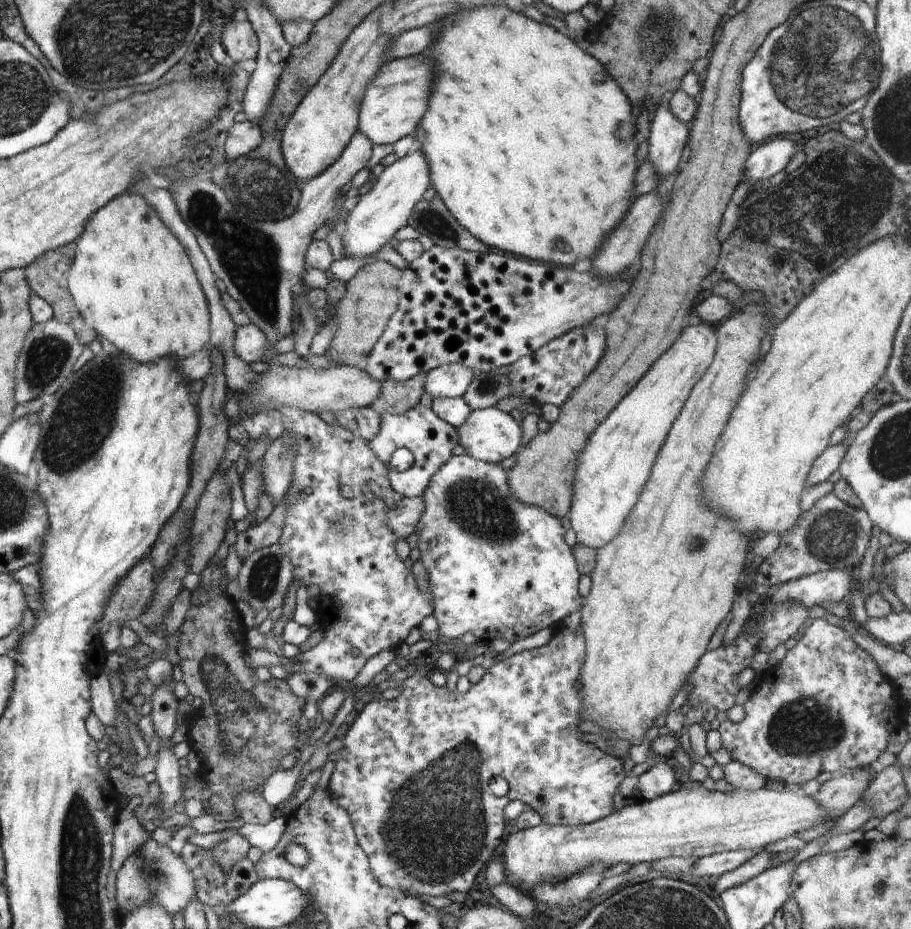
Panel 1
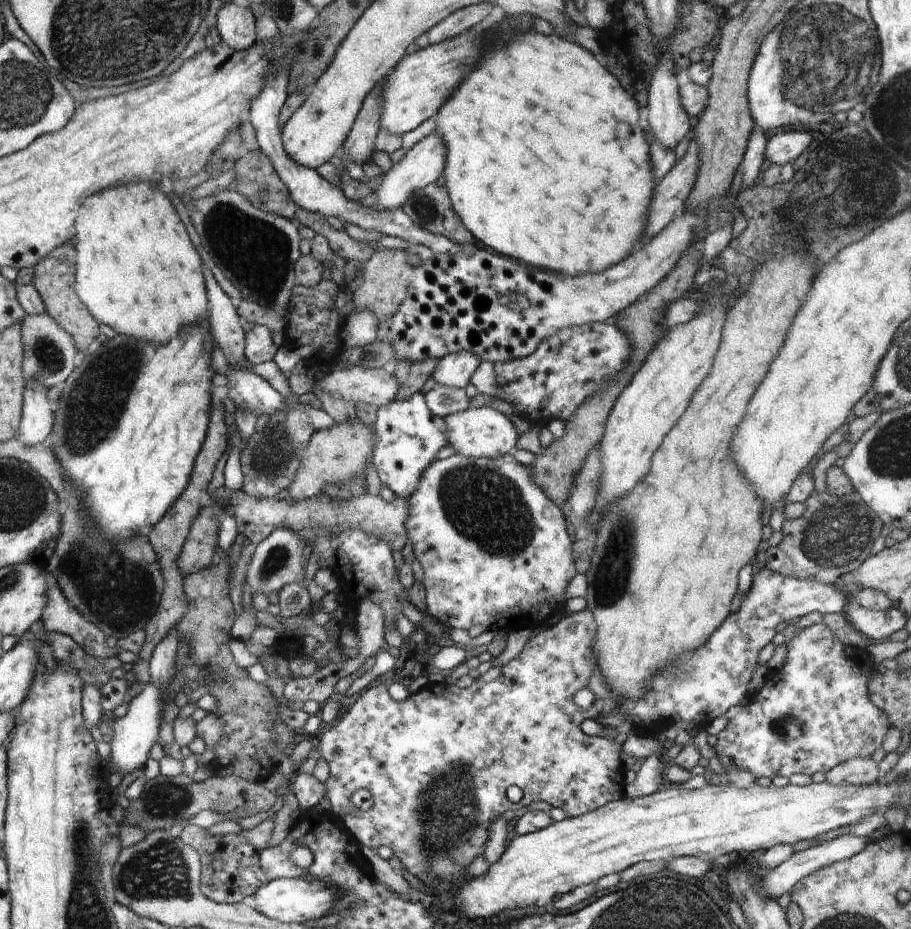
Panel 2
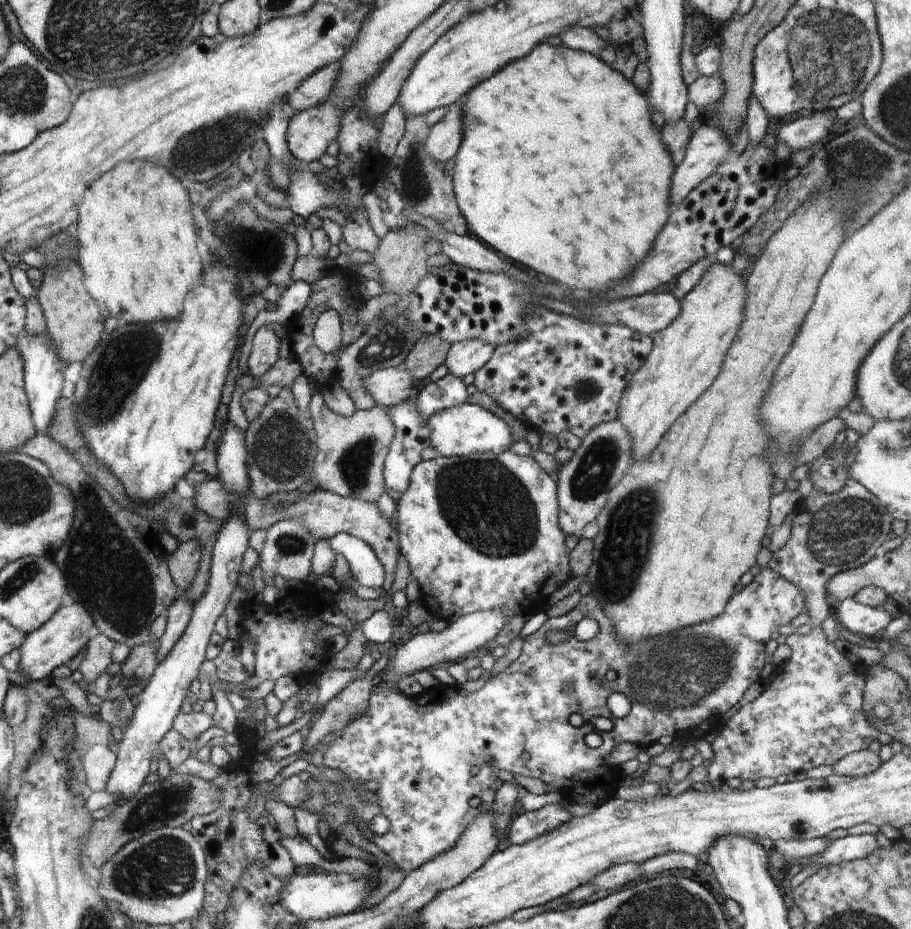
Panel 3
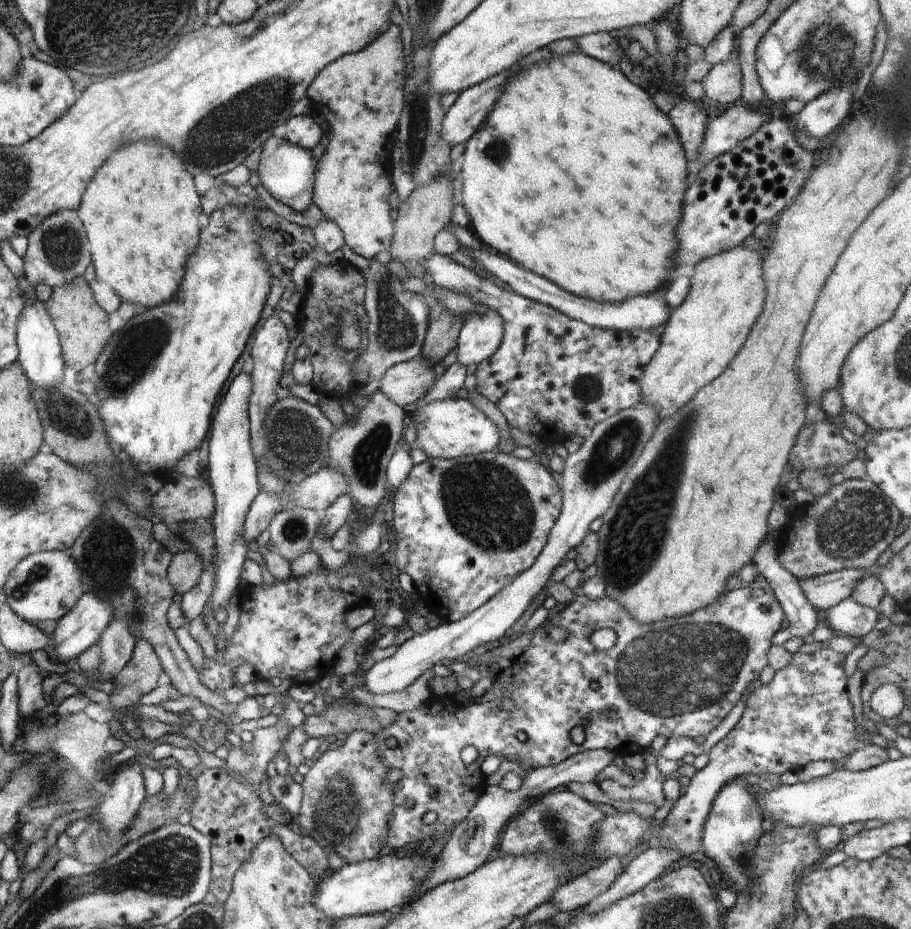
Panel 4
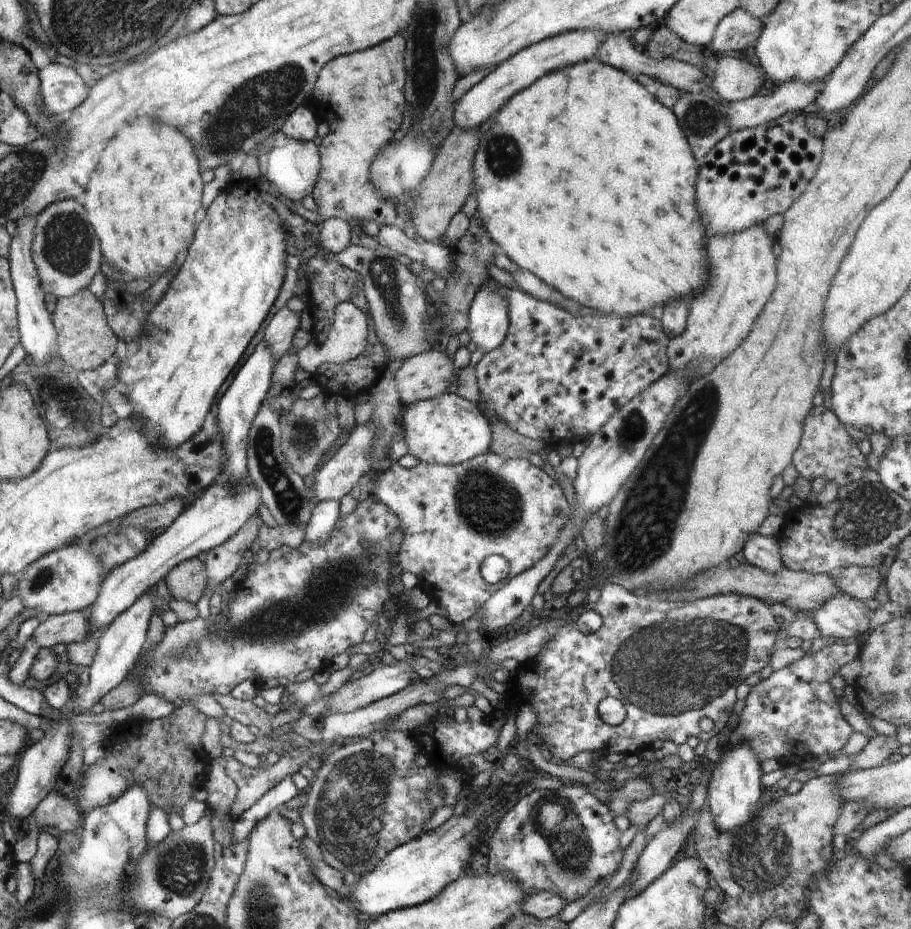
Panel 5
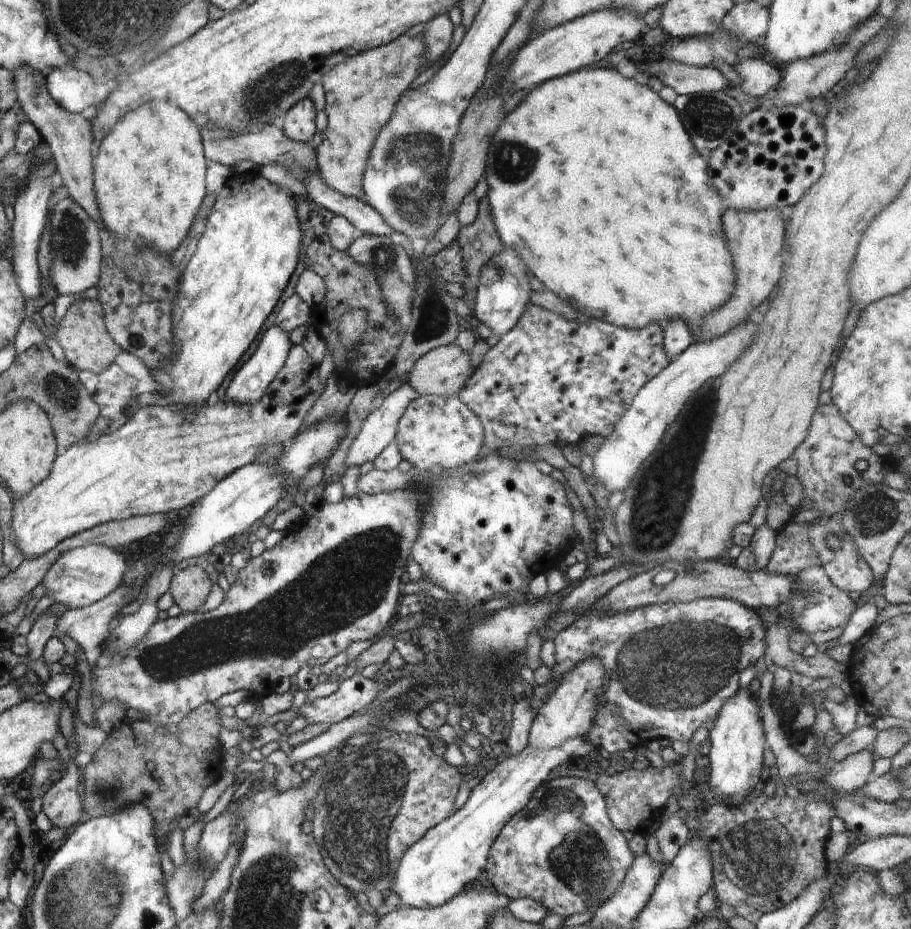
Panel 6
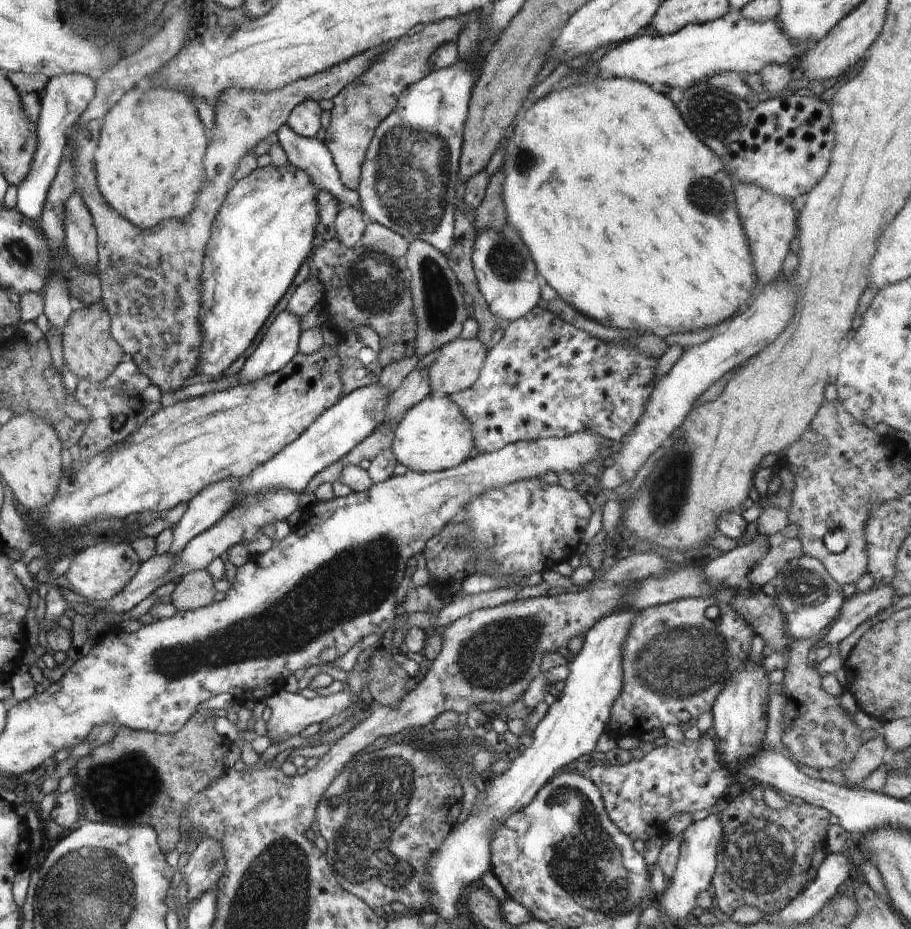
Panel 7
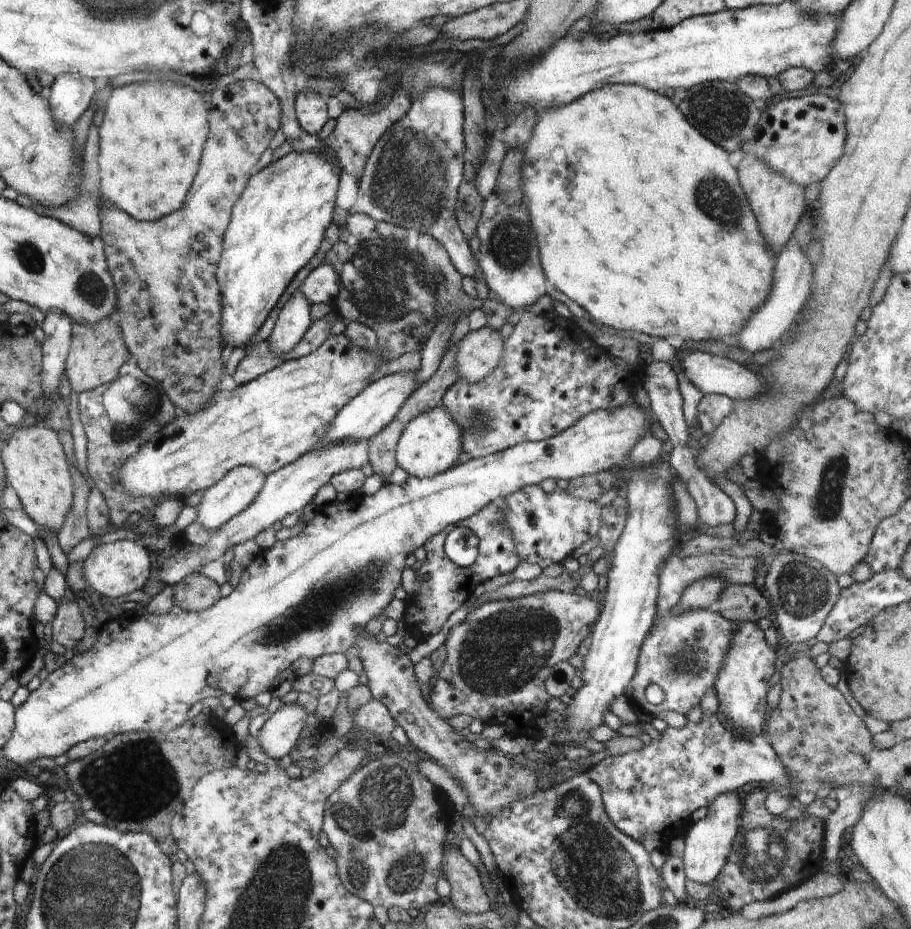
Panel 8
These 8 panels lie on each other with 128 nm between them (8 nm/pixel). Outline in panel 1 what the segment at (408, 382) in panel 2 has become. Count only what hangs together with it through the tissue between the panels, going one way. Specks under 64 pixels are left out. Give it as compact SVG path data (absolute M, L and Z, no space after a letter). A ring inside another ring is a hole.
M419 372L404 382L385 380L382 384L381 395L370 407L380 416L384 413L402 414L406 412L420 403L420 397L425 392L426 377L427 373Z

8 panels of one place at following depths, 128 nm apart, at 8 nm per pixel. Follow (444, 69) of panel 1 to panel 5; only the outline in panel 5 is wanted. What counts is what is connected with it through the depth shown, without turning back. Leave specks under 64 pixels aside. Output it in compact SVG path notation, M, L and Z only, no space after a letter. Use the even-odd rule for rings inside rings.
M599 59L582 61L574 66L550 72L536 80L530 88L522 90L518 96L510 98L498 111L496 121L482 135L473 160L473 175L477 196L478 216L488 231L490 238L503 254L518 265L543 280L566 299L592 312L617 317L658 314L664 306L690 296L705 288L709 282L709 262L707 261L707 228L697 211L696 181L699 166L692 154L690 143L679 125L677 116L669 107L664 107L654 96L646 92L634 77L602 63Z

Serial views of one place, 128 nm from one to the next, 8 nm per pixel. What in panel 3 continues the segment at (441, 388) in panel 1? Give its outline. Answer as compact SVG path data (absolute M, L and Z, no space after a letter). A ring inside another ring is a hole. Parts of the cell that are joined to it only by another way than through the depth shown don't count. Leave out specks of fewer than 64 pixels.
M465 340L454 343L447 352L445 364L450 374L470 380L492 358L495 346L481 340Z

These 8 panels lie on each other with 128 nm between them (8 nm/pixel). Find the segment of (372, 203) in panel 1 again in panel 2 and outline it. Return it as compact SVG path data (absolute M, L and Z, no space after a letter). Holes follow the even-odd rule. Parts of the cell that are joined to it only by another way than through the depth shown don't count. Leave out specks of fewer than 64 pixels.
M438 131L431 132L428 136L420 139L412 148L406 151L401 162L392 166L386 173L382 184L374 192L379 199L379 205L372 208L384 209L385 211L395 211L397 208L400 208L414 192L426 188L443 174L446 155L447 148Z

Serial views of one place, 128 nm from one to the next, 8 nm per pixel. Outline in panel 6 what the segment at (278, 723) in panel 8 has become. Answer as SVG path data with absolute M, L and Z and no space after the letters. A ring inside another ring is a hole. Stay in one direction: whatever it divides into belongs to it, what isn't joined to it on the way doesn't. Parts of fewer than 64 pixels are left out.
M355 674L343 680L334 694L303 702L296 714L308 725L336 724L362 711L392 681L390 677L370 680Z

